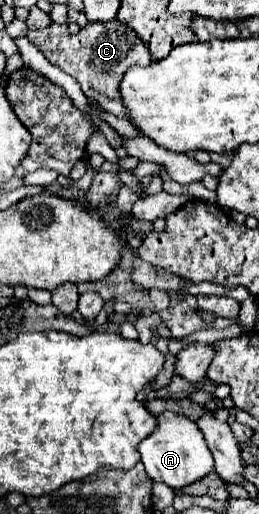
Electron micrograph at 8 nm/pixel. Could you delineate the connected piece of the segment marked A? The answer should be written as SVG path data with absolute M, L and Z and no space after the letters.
M165 411L157 415L157 429L137 445L147 475L171 489L183 489L213 471L213 455L199 431L199 427L179 413Z

